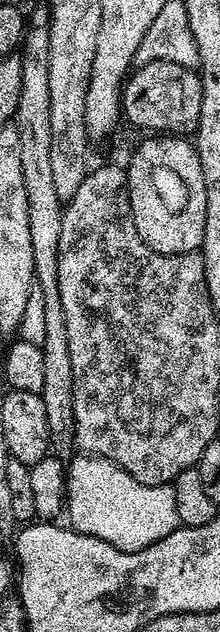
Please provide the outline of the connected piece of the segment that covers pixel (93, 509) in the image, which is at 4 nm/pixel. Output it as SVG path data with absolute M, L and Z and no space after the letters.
M83 452L77 453L75 457L67 463L66 466L66 518L70 521L71 529L76 530L79 534L85 534L86 536L94 536L98 540L102 540L106 544L110 544L114 548L119 550L125 550L131 554L135 550L141 550L146 548L150 544L154 544L158 540L162 540L166 536L170 536L170 532L174 532L180 526L180 517L178 516L178 508L174 504L174 492L171 485L166 486L147 486L142 484L138 480L134 480L134 476L130 476L122 469L121 466L115 466L109 458L98 458L94 454L86 454Z

